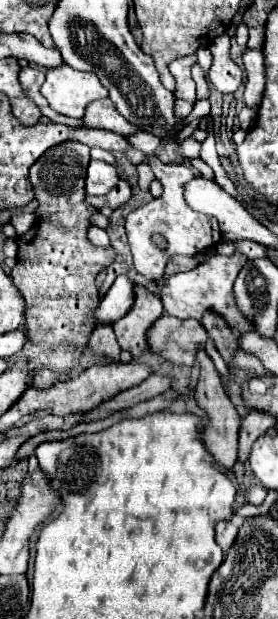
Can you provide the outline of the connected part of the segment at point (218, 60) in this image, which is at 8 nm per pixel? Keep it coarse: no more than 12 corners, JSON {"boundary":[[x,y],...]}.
{"boundary":[[230,37],[209,45],[213,65],[209,81],[217,91],[235,93],[243,81],[231,59]]}

